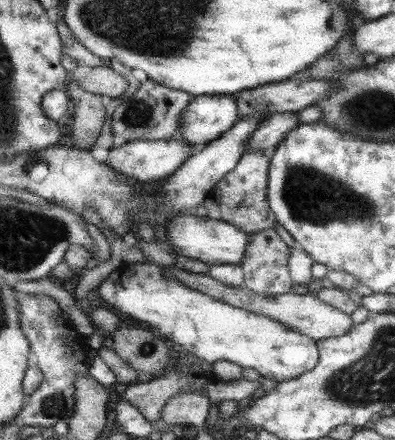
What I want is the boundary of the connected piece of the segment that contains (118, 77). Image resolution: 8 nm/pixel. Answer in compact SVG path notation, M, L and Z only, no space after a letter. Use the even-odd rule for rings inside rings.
M111 66L89 68L84 78L73 81L81 84L87 92L110 96L112 99L122 97L128 86L127 78L111 69Z

